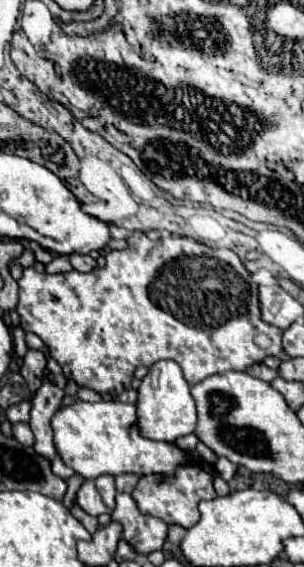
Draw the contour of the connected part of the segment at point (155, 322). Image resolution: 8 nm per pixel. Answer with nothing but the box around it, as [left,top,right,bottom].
[16,231,288,393]

